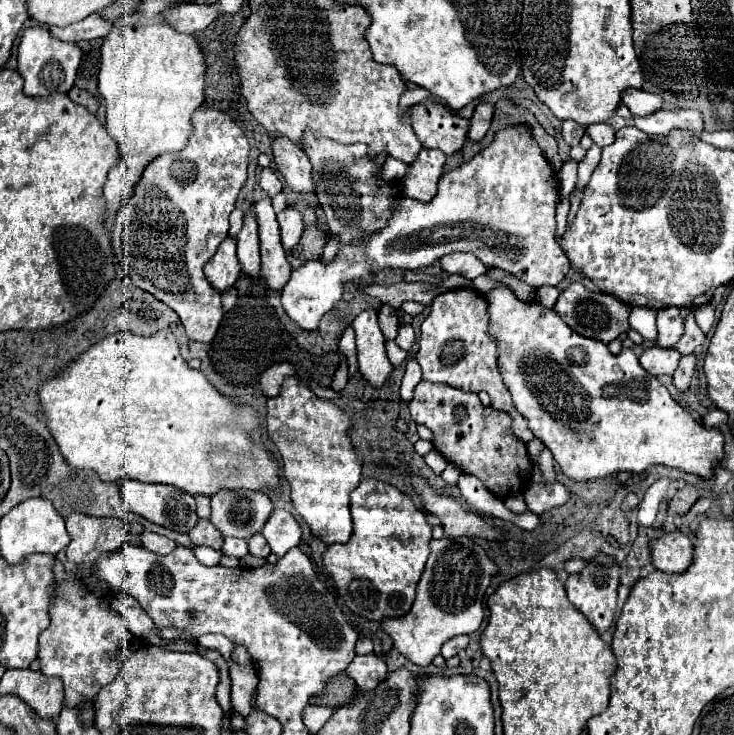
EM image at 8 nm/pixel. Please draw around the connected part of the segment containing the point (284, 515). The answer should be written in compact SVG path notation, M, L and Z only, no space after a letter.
M275 509L269 515L261 535L267 539L271 551L275 555L283 557L291 547L299 545L299 541L301 541L301 527L299 527L299 523L295 521L295 517L289 511Z

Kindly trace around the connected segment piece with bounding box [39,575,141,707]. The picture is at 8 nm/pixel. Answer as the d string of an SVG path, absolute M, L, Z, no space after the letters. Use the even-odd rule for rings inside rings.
M65 575L65 585L57 585L57 597L51 607L51 623L49 627L39 635L39 661L41 661L41 673L49 677L59 677L65 687L65 705L73 707L81 703L81 699L93 699L101 687L105 687L119 671L121 663L127 658L123 654L125 647L135 651L141 643L135 639L135 645L131 643L131 633L123 625L123 619L115 613L111 613L107 607L99 605L99 599L83 589L81 581L77 581L73 575Z

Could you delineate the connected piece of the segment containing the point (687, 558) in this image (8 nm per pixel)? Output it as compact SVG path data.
M671 531L651 541L653 567L667 573L681 573L691 563L693 539L681 531Z

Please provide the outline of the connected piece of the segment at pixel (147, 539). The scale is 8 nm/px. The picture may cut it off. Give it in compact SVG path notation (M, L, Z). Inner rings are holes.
M145 531L141 535L141 543L143 543L145 549L149 549L149 551L153 551L157 555L167 555L167 553L177 549L177 543L173 539L167 539L167 537L151 533L151 531Z

